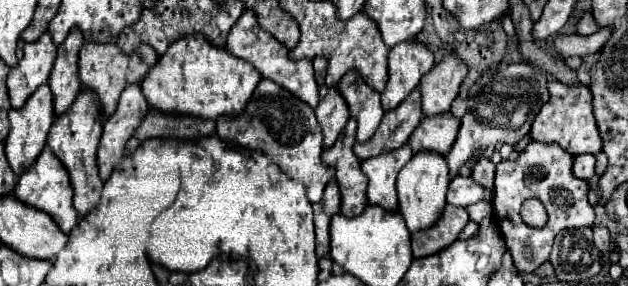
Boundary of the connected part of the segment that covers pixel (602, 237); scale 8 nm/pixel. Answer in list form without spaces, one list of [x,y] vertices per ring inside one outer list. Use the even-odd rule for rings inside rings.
[[[596,226],[594,228],[594,244],[600,248],[600,252],[602,254],[608,254],[608,250],[610,250],[610,232],[608,232],[608,228],[606,226]]]

